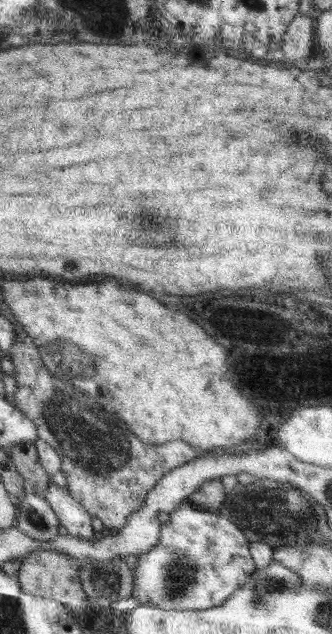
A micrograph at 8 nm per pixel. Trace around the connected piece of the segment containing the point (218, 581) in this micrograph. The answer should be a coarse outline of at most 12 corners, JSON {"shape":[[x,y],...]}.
{"shape":[[184,501],[125,593],[164,610],[206,610],[257,568],[219,512]]}

